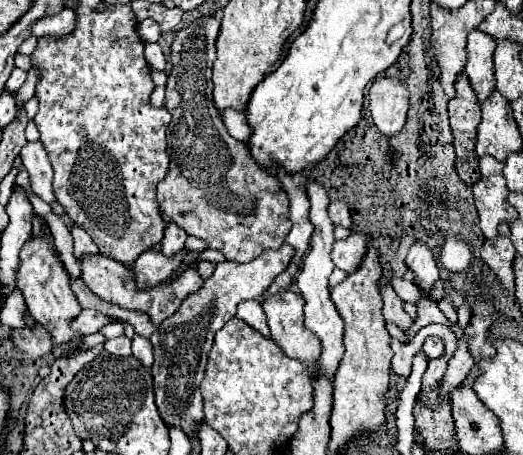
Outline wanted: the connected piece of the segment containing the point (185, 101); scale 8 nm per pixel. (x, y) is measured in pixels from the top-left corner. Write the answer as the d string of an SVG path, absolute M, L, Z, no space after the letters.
M202 16L200 22L190 24L180 30L172 44L172 70L168 74L166 84L166 102L164 106L172 114L172 122L168 126L168 156L170 170L164 182L158 184L158 204L160 210L184 228L190 236L202 238L210 244L210 248L220 250L226 260L232 262L250 262L260 256L266 248L280 248L290 230L288 220L288 194L282 190L278 178L274 174L266 174L268 170L260 170L252 158L248 158L248 144L234 140L214 106L212 100L212 64L216 60L216 34L218 20L214 16Z

